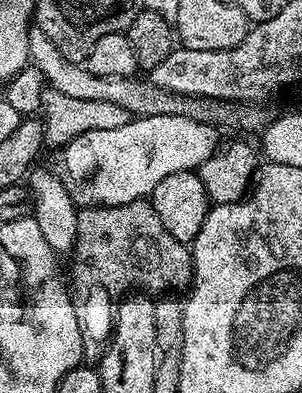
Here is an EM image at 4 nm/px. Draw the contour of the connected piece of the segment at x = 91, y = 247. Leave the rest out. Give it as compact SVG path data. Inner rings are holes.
M148 198L118 206L84 206L77 211L76 218L76 247L70 253L73 260L70 295L82 330L84 360L96 362L102 355L102 346L109 343L112 335L114 302L133 290L140 294L168 294L176 290L172 288L187 289L192 282L192 253L189 245L164 229L162 218L158 218Z

